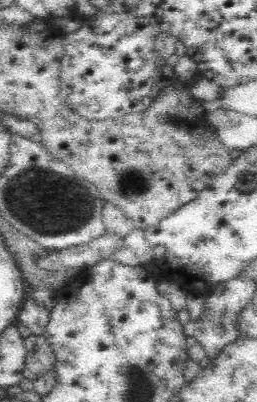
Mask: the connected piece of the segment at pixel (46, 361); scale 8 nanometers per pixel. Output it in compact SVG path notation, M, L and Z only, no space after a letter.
M43 334L38 336L25 336L26 348L25 368L22 372L24 381L30 383L43 372L51 370L56 364L54 352Z

